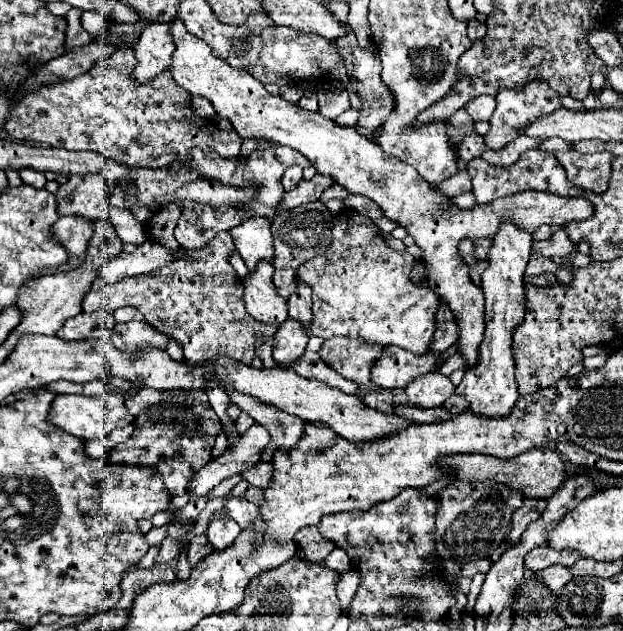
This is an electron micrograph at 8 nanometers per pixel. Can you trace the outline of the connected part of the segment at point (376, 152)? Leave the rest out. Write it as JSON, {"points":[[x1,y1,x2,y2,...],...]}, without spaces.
{"points":[[179,19,171,23,171,35,177,45,171,67,171,75,177,85,191,95,209,99,215,107,215,113,227,119,241,139,279,143,299,151,311,161,313,167,317,167,321,175,333,175,335,183,343,185,349,193,373,199,387,219,407,229,407,233,425,253,423,259,425,267,429,269,429,285,453,311,455,323,459,327,459,339,455,345,465,359,465,369,477,365,479,359,479,345,485,333,485,299,483,291,471,281,469,267,461,261,457,251,459,241,463,237,491,237,497,233,499,223,503,221,511,221,527,233,533,233,539,225,561,227,593,215,593,205,585,197,557,197,541,191,521,191,517,195,461,211,449,203,447,195,435,191,427,181,423,181,423,177,413,167,399,161,395,155,389,155,375,141,359,135,353,127,341,127,319,113,305,111,295,103,269,95,263,83,253,79,245,69,235,69,223,59,215,57,213,49,203,39,191,35]]}

